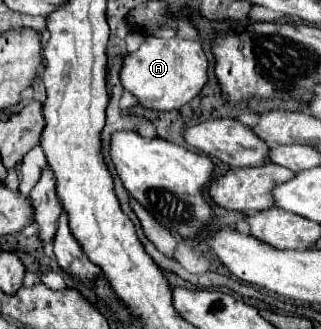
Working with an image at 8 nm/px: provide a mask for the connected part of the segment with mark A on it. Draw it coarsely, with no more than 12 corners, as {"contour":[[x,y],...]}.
{"contour":[[146,38],[120,82],[146,110],[182,108],[206,84],[196,40]]}

